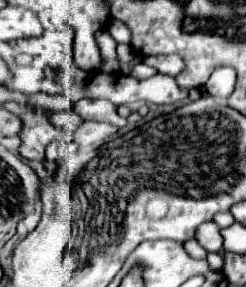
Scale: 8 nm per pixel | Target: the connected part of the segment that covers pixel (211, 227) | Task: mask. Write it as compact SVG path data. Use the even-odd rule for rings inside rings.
M207 222L199 226L197 232L197 242L207 250L207 252L219 252L223 248L223 236L221 228L215 222Z

